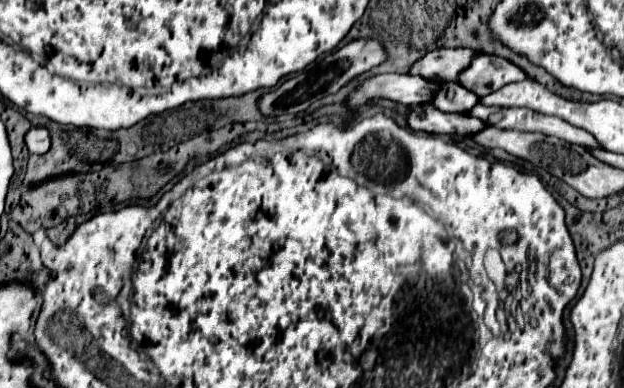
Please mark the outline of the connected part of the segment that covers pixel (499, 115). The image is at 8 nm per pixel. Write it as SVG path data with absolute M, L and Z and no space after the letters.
M475 105L469 111L473 117L495 125L499 129L517 129L517 131L537 131L543 135L553 135L559 137L567 143L577 143L583 147L597 147L599 143L595 143L595 137L589 135L587 131L573 127L569 123L565 123L559 117L549 117L531 109L523 109L523 107L485 107L485 105Z

